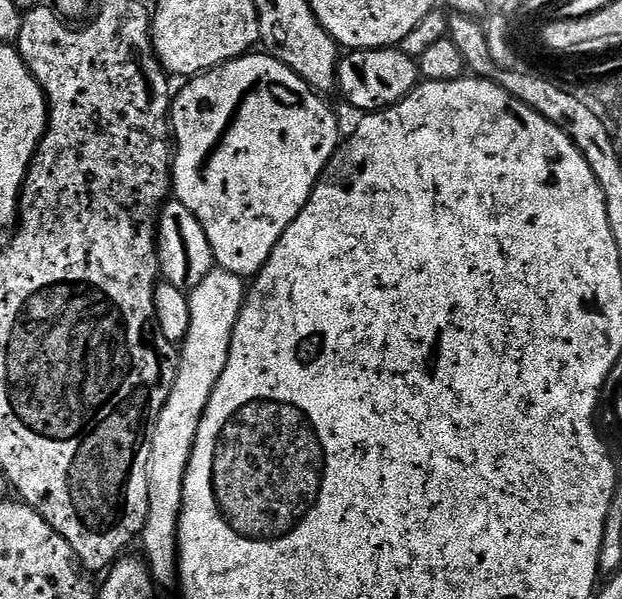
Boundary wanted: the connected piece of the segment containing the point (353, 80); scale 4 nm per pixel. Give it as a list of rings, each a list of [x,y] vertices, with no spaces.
[[[399,48],[349,50],[337,63],[336,89],[360,112],[383,110],[402,102],[419,85],[417,63]]]

